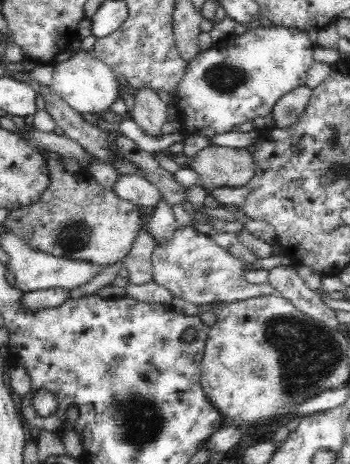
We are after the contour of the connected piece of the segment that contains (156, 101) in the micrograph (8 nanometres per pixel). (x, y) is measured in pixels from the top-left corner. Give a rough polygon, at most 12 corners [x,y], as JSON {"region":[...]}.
{"region":[[151,89],[135,95],[132,120],[151,138],[163,135],[166,105]]}

